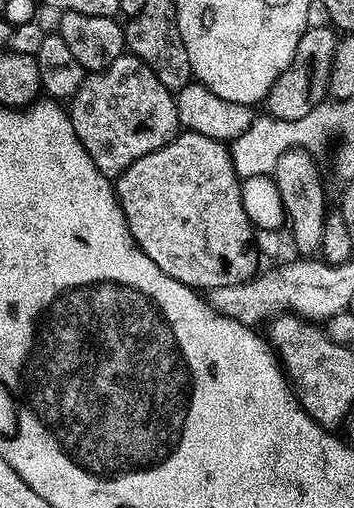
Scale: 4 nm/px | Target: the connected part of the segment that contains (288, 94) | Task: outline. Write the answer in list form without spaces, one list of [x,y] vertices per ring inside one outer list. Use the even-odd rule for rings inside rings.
[[[324,26],[305,29],[296,48],[292,66],[282,73],[266,98],[267,112],[278,120],[302,119],[314,107],[325,100],[332,74],[332,60],[336,54],[338,33],[335,28]],[[316,65],[320,65],[320,69]]]

